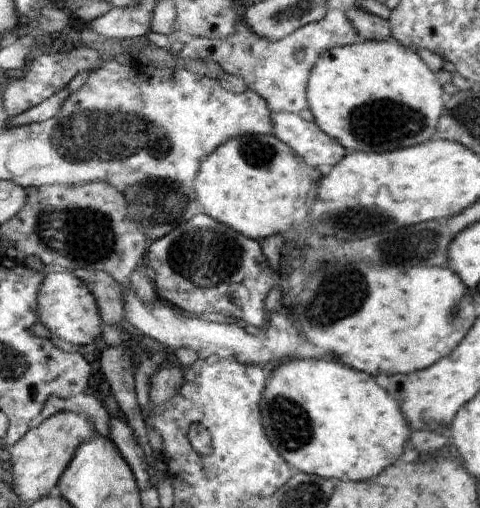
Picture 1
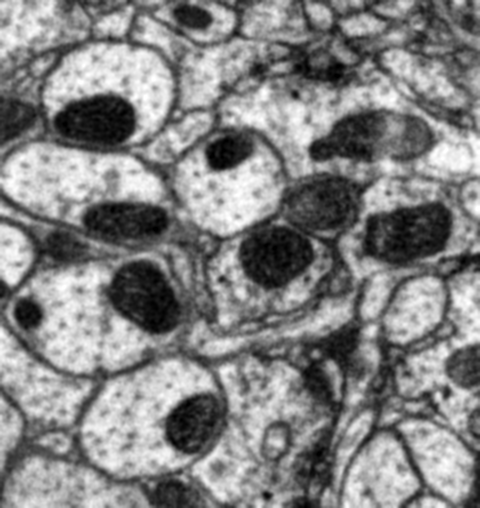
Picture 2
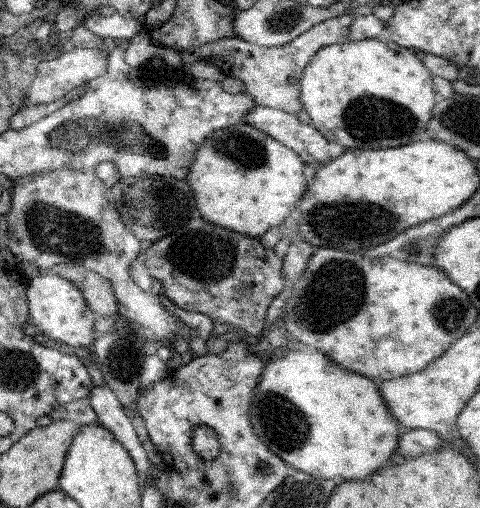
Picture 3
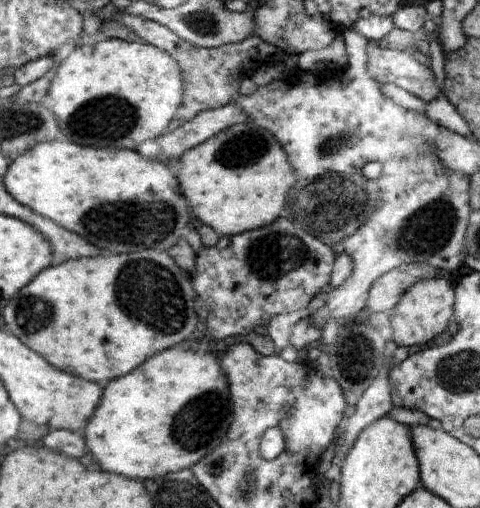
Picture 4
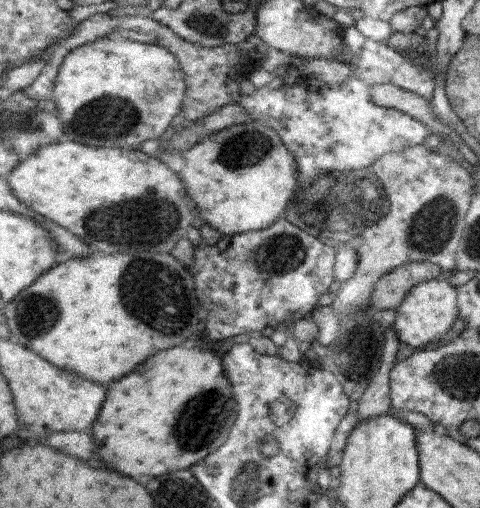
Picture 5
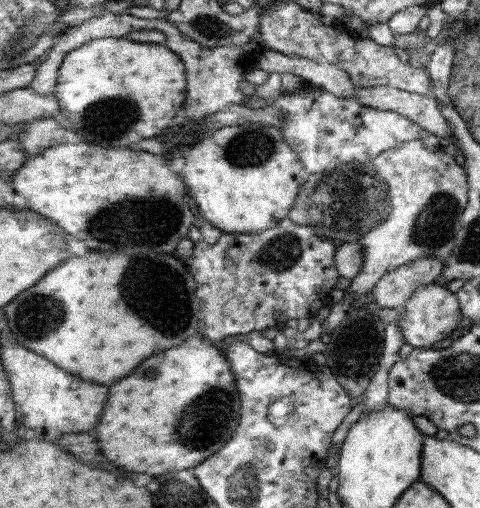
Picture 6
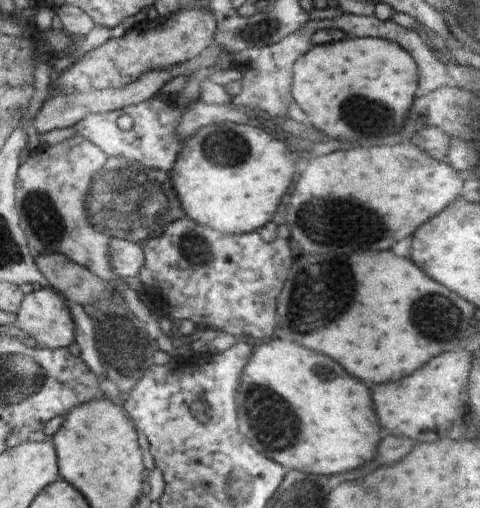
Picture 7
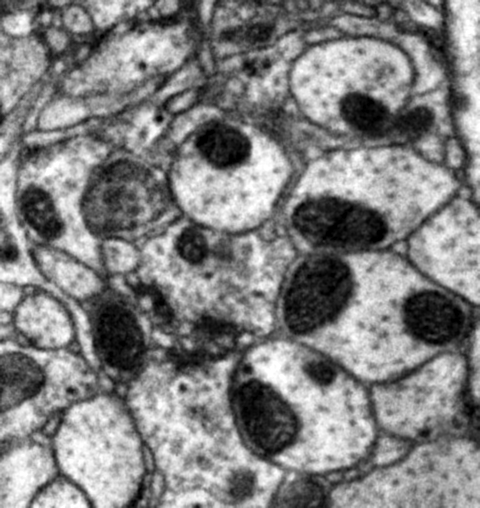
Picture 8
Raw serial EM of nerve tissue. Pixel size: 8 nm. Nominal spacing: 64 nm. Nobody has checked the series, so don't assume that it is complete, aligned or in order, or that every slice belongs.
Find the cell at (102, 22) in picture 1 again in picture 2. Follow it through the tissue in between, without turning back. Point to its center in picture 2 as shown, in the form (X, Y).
(363, 25)

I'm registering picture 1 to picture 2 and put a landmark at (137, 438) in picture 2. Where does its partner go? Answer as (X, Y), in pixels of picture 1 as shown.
(342, 438)

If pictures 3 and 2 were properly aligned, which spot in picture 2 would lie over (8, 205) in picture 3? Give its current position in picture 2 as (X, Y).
(471, 205)

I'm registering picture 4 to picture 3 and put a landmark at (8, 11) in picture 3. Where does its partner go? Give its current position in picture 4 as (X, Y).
(471, 11)

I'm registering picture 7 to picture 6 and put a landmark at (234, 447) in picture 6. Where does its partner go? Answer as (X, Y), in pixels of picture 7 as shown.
(245, 447)

